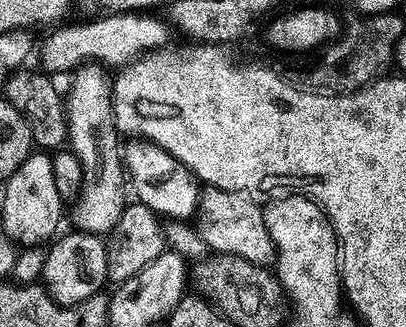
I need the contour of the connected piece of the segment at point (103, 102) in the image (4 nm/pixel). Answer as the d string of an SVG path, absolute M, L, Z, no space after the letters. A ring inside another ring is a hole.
M85 62L72 73L69 96L64 97L65 116L68 124L67 144L82 164L82 186L72 201L73 225L78 232L107 234L119 222L127 203L127 173L123 163L123 144L119 139L117 123L113 117L113 83L106 69L96 62Z

